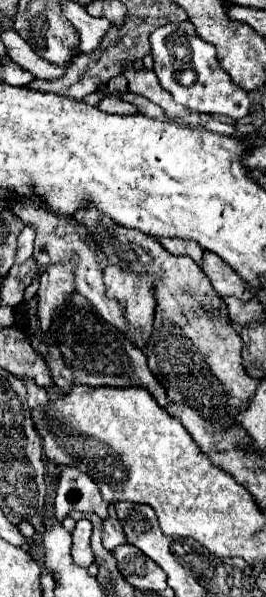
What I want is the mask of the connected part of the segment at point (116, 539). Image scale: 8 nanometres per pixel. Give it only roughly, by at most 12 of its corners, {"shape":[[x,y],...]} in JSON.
{"shape":[[114,507],[102,525],[102,543],[110,553],[126,545]]}

